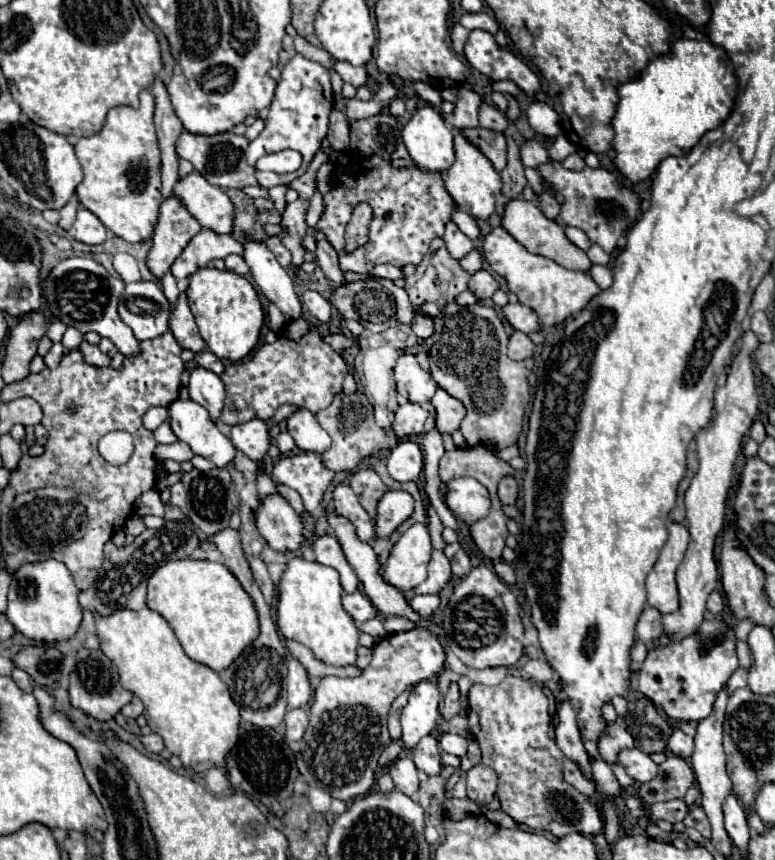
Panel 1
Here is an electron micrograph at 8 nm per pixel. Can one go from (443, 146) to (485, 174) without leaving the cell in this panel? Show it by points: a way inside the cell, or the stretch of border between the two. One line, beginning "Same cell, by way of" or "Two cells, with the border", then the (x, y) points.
Two cells, with the border (442, 173), (445, 173), (447, 170), (449, 170), (449, 168), (451, 168), (451, 166), (453, 165), (453, 162), (455, 161), (454, 132)

